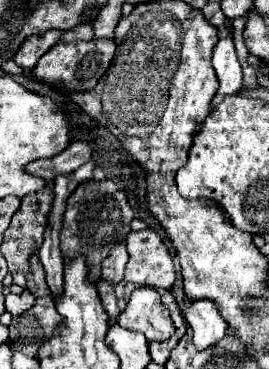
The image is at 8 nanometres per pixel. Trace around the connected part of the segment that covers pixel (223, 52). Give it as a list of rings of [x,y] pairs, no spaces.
[[[221,26],[217,30],[219,42],[213,50],[213,68],[219,80],[219,90],[213,98],[213,106],[221,104],[221,100],[227,94],[235,94],[239,92],[239,88],[243,86],[243,68],[239,64],[237,52],[235,52],[235,44],[233,44],[233,32],[227,26]]]

